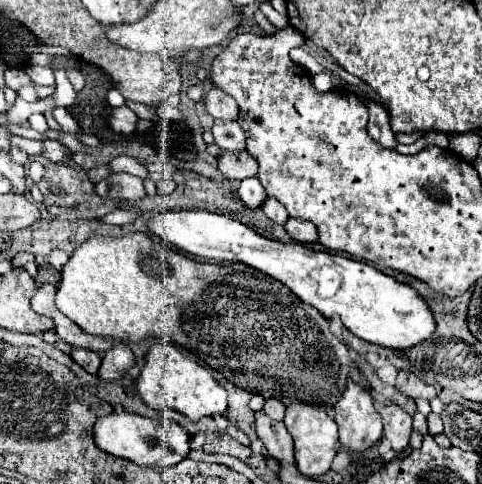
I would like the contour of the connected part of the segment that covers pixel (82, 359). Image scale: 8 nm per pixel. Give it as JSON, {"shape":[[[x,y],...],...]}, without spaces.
{"shape":[[[73,348],[71,358],[73,358],[81,368],[85,368],[89,374],[97,374],[97,370],[99,370],[99,366],[101,366],[101,356],[99,356],[97,352],[89,352],[89,350],[83,350],[83,348]]]}

